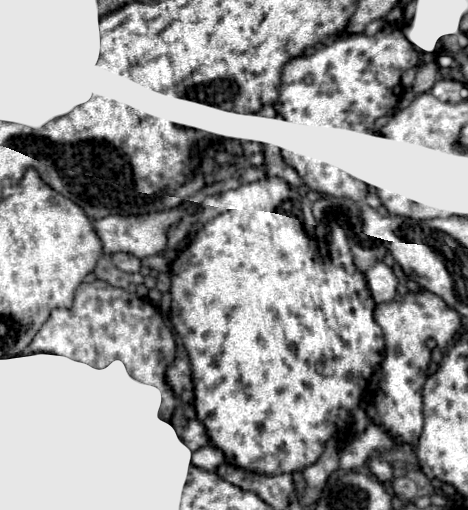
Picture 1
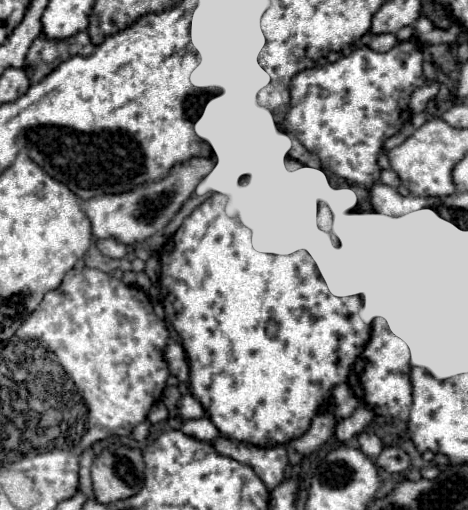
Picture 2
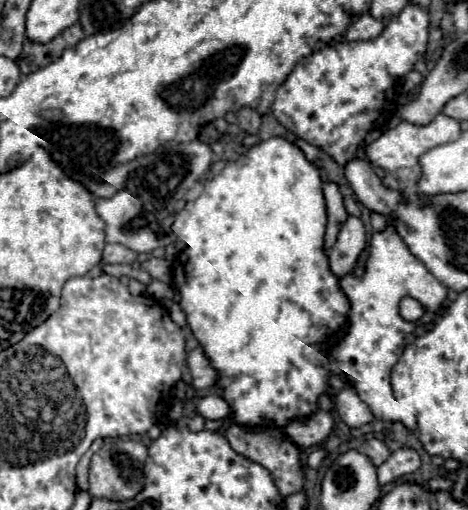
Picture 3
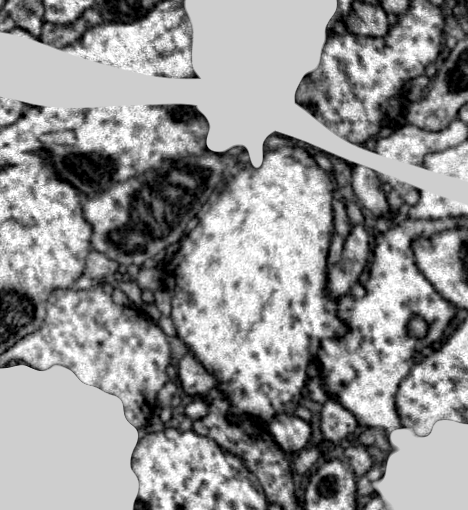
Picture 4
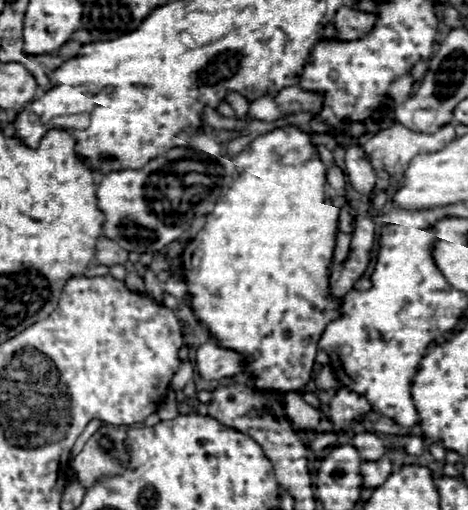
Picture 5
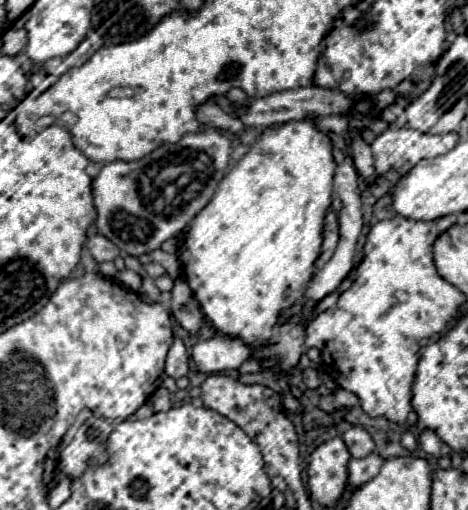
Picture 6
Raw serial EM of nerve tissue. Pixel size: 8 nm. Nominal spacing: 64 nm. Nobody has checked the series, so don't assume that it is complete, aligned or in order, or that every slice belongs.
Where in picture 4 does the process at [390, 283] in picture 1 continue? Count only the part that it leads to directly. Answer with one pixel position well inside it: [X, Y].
[356, 257]

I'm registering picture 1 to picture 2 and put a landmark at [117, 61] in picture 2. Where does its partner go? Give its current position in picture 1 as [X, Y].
[106, 46]

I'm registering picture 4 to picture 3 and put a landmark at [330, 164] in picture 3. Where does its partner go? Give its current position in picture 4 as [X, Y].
[339, 176]

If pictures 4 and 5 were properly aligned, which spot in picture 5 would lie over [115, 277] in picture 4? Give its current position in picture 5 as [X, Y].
[128, 264]

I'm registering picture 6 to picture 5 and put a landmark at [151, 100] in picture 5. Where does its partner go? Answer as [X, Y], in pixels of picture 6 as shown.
[159, 104]

